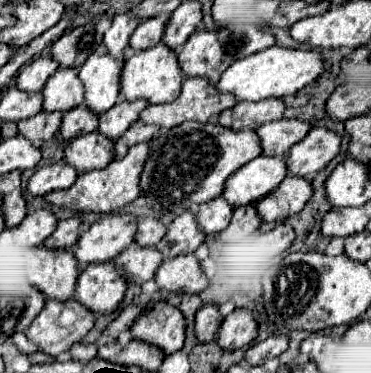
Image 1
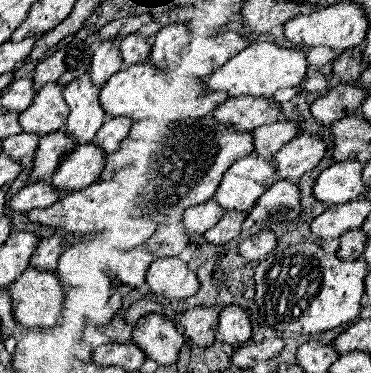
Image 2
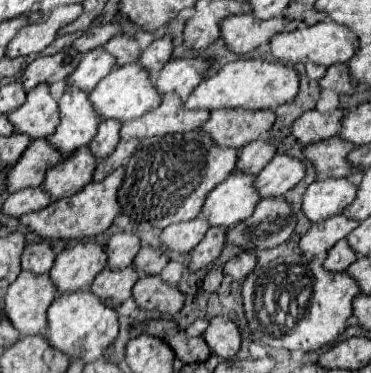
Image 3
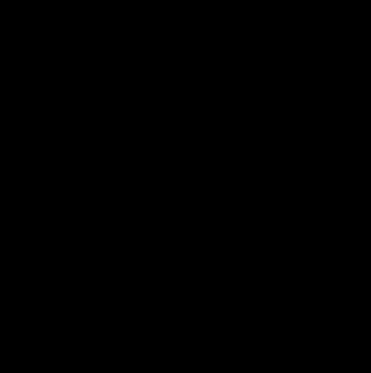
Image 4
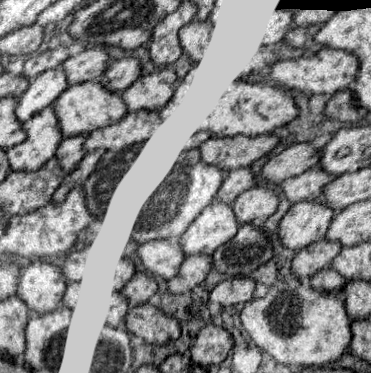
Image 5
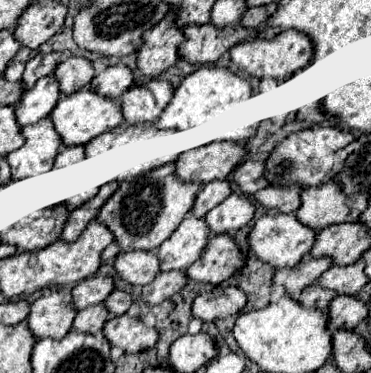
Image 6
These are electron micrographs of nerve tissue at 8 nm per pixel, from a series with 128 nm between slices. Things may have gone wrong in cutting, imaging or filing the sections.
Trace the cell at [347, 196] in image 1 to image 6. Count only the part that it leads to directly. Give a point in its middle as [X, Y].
[279, 240]

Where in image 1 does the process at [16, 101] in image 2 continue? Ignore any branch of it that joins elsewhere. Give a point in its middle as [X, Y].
[32, 78]

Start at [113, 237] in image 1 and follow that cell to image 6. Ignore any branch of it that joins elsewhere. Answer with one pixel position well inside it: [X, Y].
[51, 317]

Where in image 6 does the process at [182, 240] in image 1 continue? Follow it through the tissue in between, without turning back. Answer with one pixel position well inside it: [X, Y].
[118, 303]

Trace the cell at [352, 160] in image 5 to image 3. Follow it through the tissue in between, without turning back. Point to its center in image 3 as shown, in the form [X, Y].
[364, 126]

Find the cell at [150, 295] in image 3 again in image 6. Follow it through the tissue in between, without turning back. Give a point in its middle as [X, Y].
[132, 334]

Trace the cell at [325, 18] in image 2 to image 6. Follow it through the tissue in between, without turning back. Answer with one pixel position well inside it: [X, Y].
[291, 51]

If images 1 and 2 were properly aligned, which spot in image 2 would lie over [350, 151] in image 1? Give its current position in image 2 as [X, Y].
[353, 143]

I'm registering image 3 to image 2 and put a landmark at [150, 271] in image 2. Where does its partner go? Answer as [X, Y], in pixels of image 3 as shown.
[147, 279]

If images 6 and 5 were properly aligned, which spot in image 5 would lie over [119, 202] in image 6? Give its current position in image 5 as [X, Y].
[97, 182]

